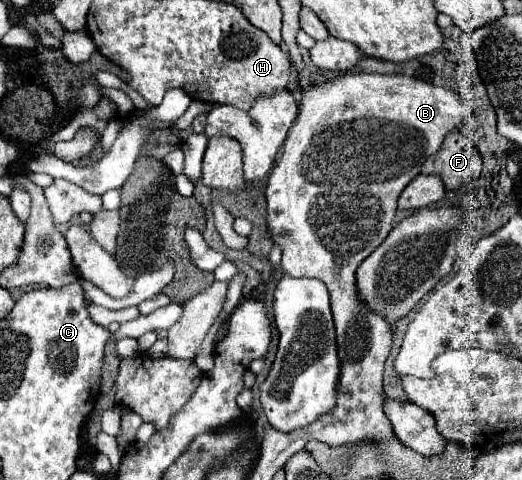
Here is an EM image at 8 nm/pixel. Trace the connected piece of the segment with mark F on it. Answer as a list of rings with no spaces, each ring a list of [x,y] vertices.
[[[455,129],[443,139],[439,151],[423,163],[421,173],[441,175],[447,189],[455,191],[457,187],[479,179],[481,155],[477,147]]]

